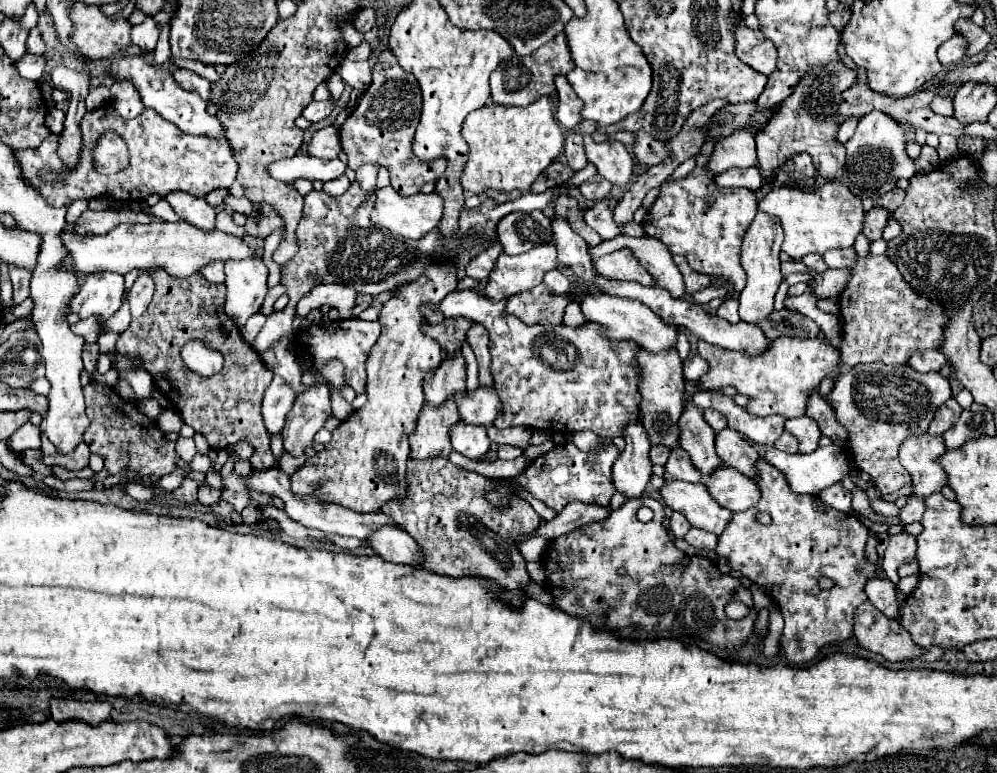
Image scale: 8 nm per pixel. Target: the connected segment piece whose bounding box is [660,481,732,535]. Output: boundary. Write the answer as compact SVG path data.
M672 481L662 485L660 493L662 501L674 511L686 515L692 527L720 535L726 529L726 523L732 519L732 511L718 505L704 483Z

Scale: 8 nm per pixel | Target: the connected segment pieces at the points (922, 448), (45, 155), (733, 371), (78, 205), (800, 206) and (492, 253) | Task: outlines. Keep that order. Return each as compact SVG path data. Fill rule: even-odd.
M910 437L900 447L900 463L912 475L912 491L906 497L898 497L895 505L900 509L908 503L910 497L928 499L932 493L940 493L948 485L944 467L938 463L940 453L944 453L942 437Z
M104 105L94 111L86 111L80 123L82 141L86 141L86 149L80 155L80 161L74 169L62 165L60 155L56 155L60 133L50 133L38 149L16 151L20 161L20 169L26 181L32 181L40 195L48 205L60 207L66 199L92 199L92 197L108 197L120 203L146 201L150 193L160 193L162 197L172 191L182 191L192 197L204 197L210 191L224 187L228 189L234 179L238 165L232 157L232 149L226 139L210 139L202 135L186 135L170 121L164 121L156 111L146 109L136 119L124 119L112 105ZM116 131L130 149L130 165L116 175L98 175L92 169L90 149L96 139L106 133Z
M780 337L772 341L770 349L758 357L746 357L742 353L718 349L706 341L698 341L698 355L710 363L710 371L700 379L706 389L720 389L726 385L736 387L740 395L748 397L748 413L752 415L782 415L784 419L802 417L806 413L808 397L816 391L822 379L838 379L842 375L840 351L832 349L828 341L816 339L788 339Z
M86 200L74 201L67 209L66 220L70 224L74 225L78 216L82 214L83 211L87 210Z
M840 181L824 183L816 191L778 187L772 193L772 199L768 193L762 201L759 201L758 209L778 215L782 219L782 229L784 229L782 251L792 259L802 259L810 253L824 255L830 249L852 247L856 237L862 233L862 223L866 215L858 195L854 195L850 187L846 187Z
M494 245L490 249L486 249L484 253L480 253L478 257L474 257L468 267L466 267L466 275L476 279L476 281L484 281L488 277L488 273L492 271L494 263L496 263L496 257L500 255L502 247L500 245Z

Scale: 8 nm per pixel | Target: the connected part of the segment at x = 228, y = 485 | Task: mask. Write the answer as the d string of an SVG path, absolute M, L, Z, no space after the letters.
M222 468L220 475L223 482L222 499L232 503L234 509L240 513L248 505L248 501L250 501L248 489L246 489L246 484L244 483L244 479L248 475L235 476L235 471L231 468Z

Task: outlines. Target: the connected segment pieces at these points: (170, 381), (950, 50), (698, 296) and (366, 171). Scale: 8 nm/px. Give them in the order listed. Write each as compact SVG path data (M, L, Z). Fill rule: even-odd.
M158 269L152 273L152 279L156 281L154 299L146 313L132 319L128 329L120 333L116 343L118 353L136 355L144 361L144 369L150 371L158 389L180 411L184 423L194 427L196 433L202 433L214 451L238 441L248 441L254 447L254 455L250 457L252 470L248 475L274 467L270 435L262 423L262 397L272 381L272 373L254 347L242 339L232 317L224 313L226 285L210 283L200 273L180 281ZM188 339L202 339L210 347L220 349L224 355L222 371L212 377L190 371L180 357L180 349Z
M956 33L948 41L944 41L944 45L940 45L938 59L942 65L962 63L966 59L966 49L968 49L968 41L960 33Z
M708 287L708 289L702 289L702 291L694 293L694 295L692 295L692 299L694 299L694 303L704 305L704 303L708 303L710 299L714 299L714 297L722 297L722 295L724 295L724 291L718 291L718 289Z
M364 163L358 171L356 171L356 181L360 183L362 189L374 189L376 187L376 175L378 175L380 167L374 163Z

